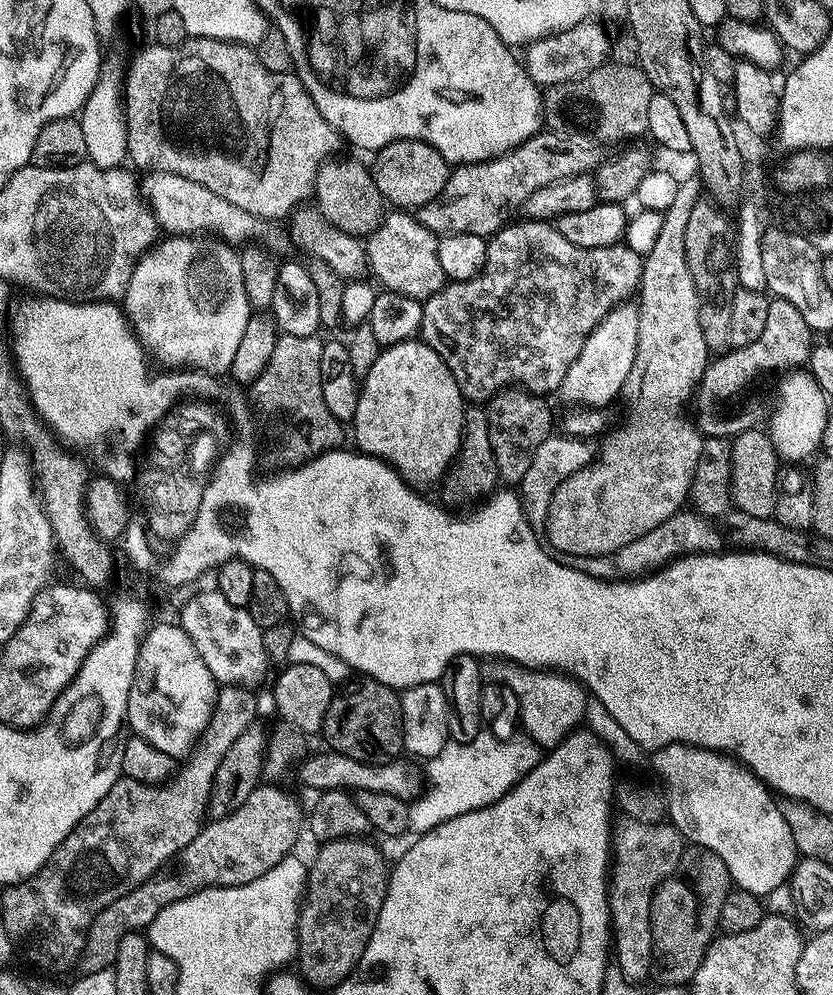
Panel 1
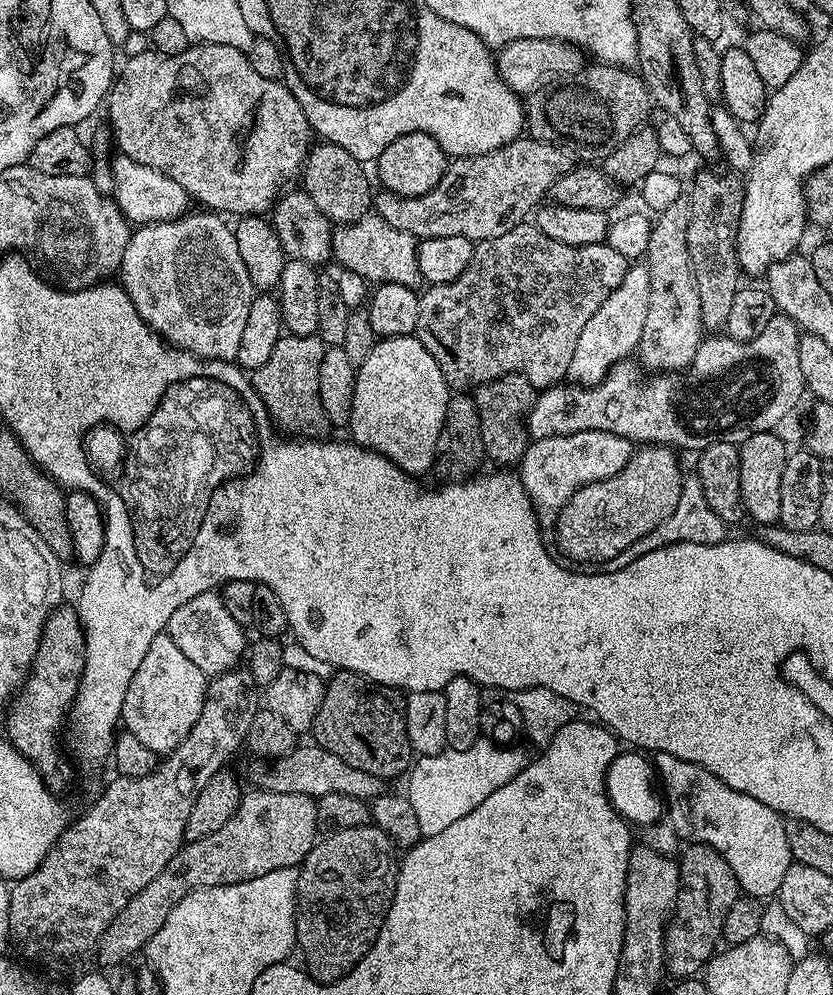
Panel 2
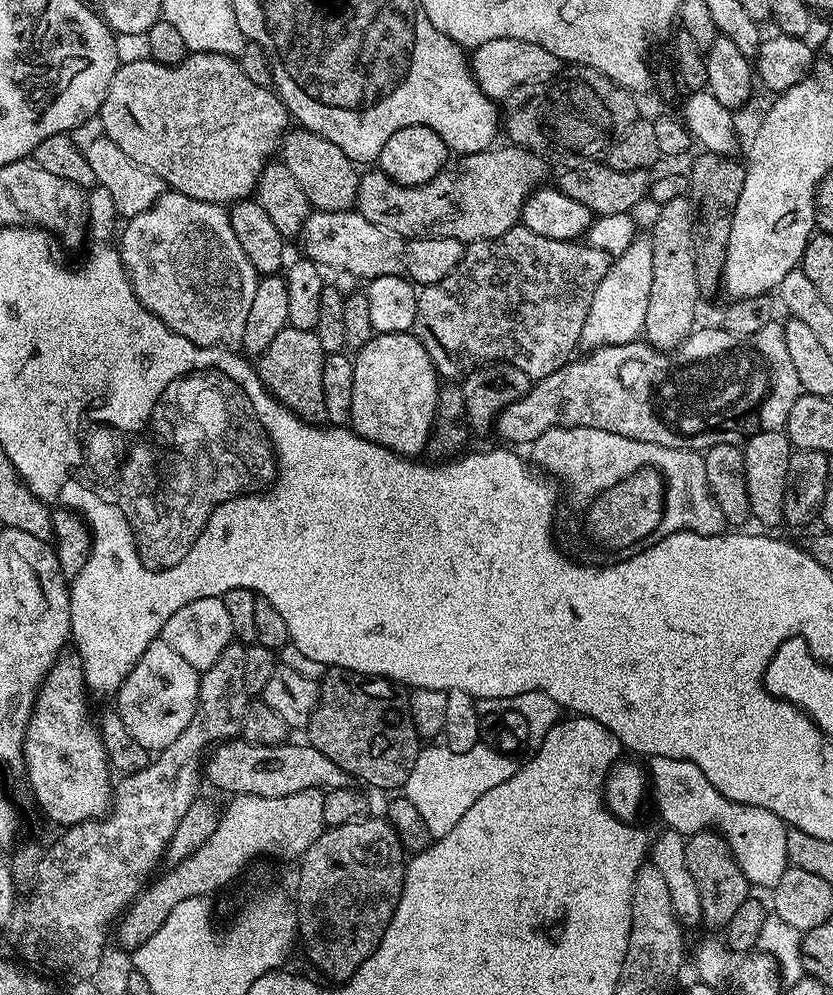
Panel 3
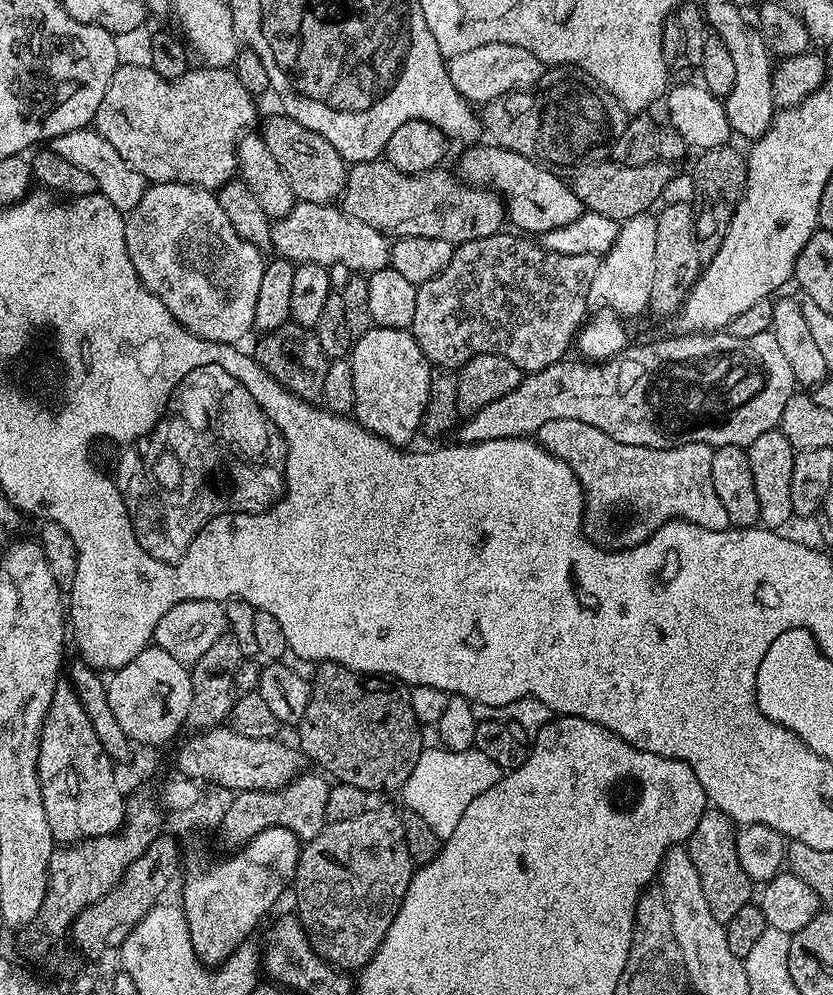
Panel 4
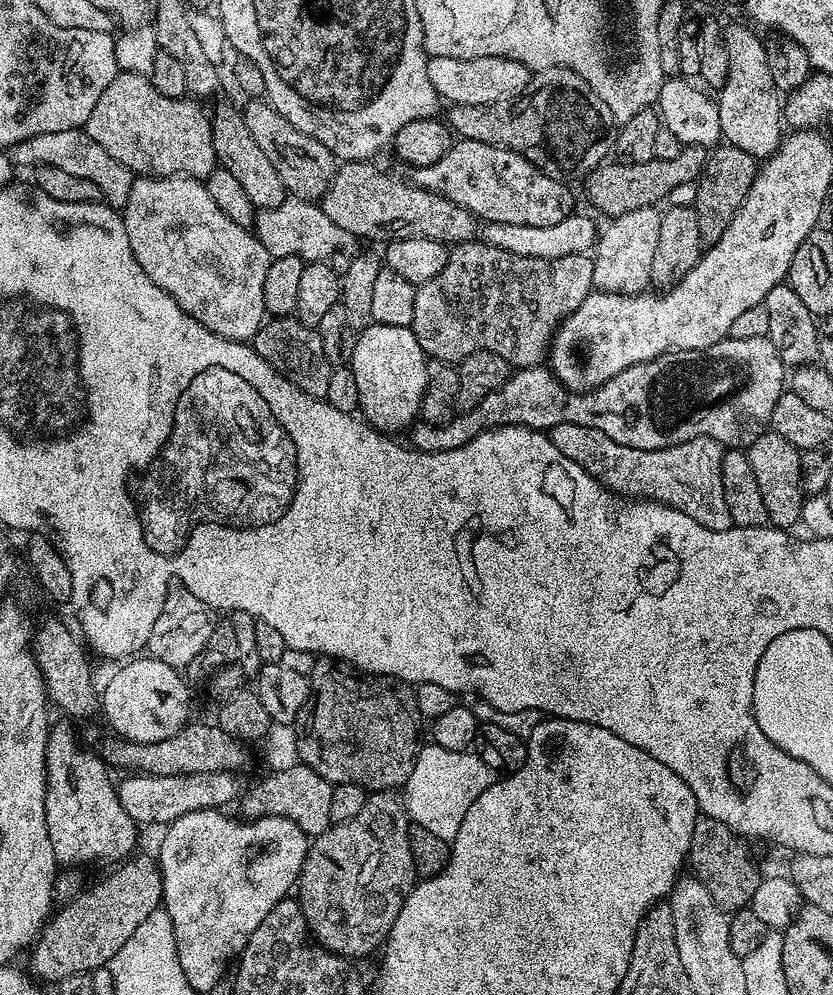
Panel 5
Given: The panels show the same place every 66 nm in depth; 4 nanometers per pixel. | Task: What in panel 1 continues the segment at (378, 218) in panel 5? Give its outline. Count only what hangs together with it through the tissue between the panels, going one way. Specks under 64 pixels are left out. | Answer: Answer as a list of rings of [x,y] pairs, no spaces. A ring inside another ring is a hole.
[[[541,130],[526,142],[519,144],[514,150],[496,156],[493,160],[455,165],[448,173],[446,186],[442,186],[442,194],[438,194],[438,198],[434,198],[434,202],[426,202],[426,206],[415,209],[414,215],[422,226],[436,233],[437,237],[478,234],[491,238],[495,232],[513,223],[514,217],[517,215],[515,212],[519,213],[523,209],[530,194],[534,194],[534,190],[542,190],[542,186],[550,186],[550,182],[591,173],[602,160],[602,156],[599,156],[596,151],[598,151],[597,145],[586,136],[561,134],[556,130]]]

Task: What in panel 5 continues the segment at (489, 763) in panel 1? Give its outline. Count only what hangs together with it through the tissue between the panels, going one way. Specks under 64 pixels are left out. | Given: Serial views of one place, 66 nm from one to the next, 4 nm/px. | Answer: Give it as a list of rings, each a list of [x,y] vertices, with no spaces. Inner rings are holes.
[[[428,742],[416,755],[414,770],[408,781],[404,783],[402,789],[404,807],[415,827],[430,830],[430,834],[438,834],[438,838],[451,842],[458,834],[458,826],[462,826],[462,818],[466,818],[466,810],[474,806],[474,798],[478,798],[478,794],[482,794],[482,790],[486,790],[493,780],[492,769],[486,766],[486,762],[482,762],[482,758],[477,756],[475,751],[442,750],[442,746]]]

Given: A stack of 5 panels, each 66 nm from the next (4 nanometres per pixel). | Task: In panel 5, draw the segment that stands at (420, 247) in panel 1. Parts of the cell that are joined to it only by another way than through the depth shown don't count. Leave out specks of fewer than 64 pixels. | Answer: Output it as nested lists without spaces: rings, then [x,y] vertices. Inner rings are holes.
[[[285,198],[273,208],[261,208],[255,213],[254,234],[266,246],[273,258],[300,256],[305,262],[324,262],[335,252],[351,253],[358,244],[357,237],[338,226],[319,203]]]

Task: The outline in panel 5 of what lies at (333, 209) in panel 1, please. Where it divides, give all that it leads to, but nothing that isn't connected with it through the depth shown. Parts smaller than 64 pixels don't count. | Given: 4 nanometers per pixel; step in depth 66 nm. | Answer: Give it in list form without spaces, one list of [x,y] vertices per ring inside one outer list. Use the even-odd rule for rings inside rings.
[[[252,98],[242,108],[242,119],[246,130],[250,130],[250,138],[258,142],[262,154],[274,162],[274,170],[278,170],[278,178],[282,178],[285,189],[297,200],[319,201],[328,189],[338,167],[337,157],[318,138],[310,138],[310,134],[302,134],[282,114],[278,114],[271,104],[260,98]]]

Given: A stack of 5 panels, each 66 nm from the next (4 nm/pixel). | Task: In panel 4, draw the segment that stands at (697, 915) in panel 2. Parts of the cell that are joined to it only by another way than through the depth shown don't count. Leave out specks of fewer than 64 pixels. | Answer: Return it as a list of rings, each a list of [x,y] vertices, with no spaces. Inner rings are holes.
[[[709,810],[702,814],[698,826],[688,836],[686,847],[690,860],[701,878],[703,893],[716,919],[726,922],[753,899],[752,880],[740,861],[740,848],[736,845],[737,825],[724,812]]]

